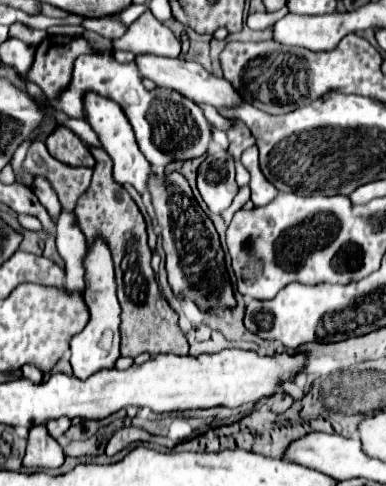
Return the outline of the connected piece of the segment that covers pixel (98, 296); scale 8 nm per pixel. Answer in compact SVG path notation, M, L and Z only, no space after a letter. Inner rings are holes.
M94 238L94 242L86 248L86 254L82 258L84 266L84 300L90 308L90 320L86 328L76 334L70 342L72 350L72 370L78 378L88 378L90 374L102 370L102 368L114 368L114 362L120 356L120 304L116 300L116 282L114 282L114 266L112 266L112 256L102 238Z

